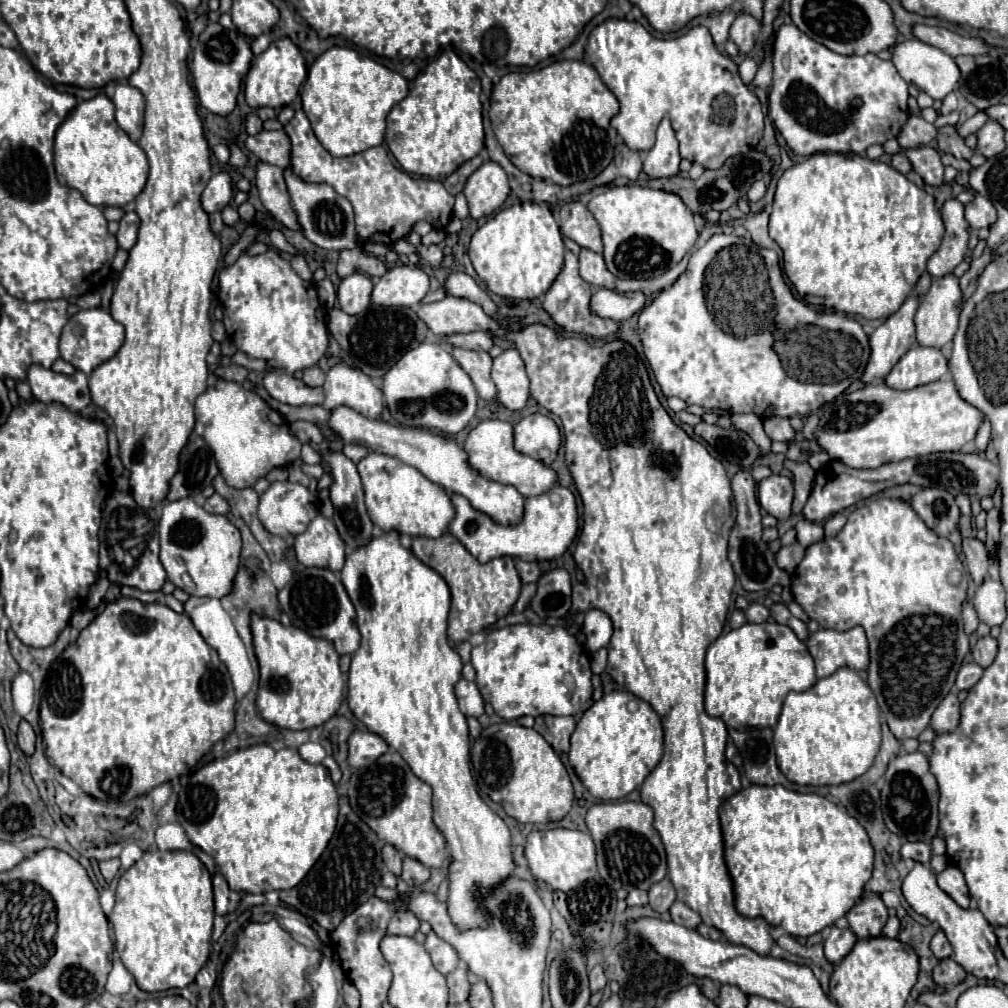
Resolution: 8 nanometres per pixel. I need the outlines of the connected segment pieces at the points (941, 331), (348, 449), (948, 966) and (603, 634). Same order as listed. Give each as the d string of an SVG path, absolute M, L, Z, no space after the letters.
M954 274L932 278L932 286L920 302L914 316L916 338L920 346L942 348L958 330L958 314L962 306L960 280Z
M346 444L342 452L344 452L354 464L358 464L358 462L368 454L368 450L366 450L364 446L358 446L358 444Z
M946 958L946 960L940 960L934 968L934 982L938 986L954 986L958 982L962 982L966 978L966 970L954 962L952 958Z
M588 610L584 616L582 632L586 634L586 650L596 652L612 638L612 620L602 610Z

